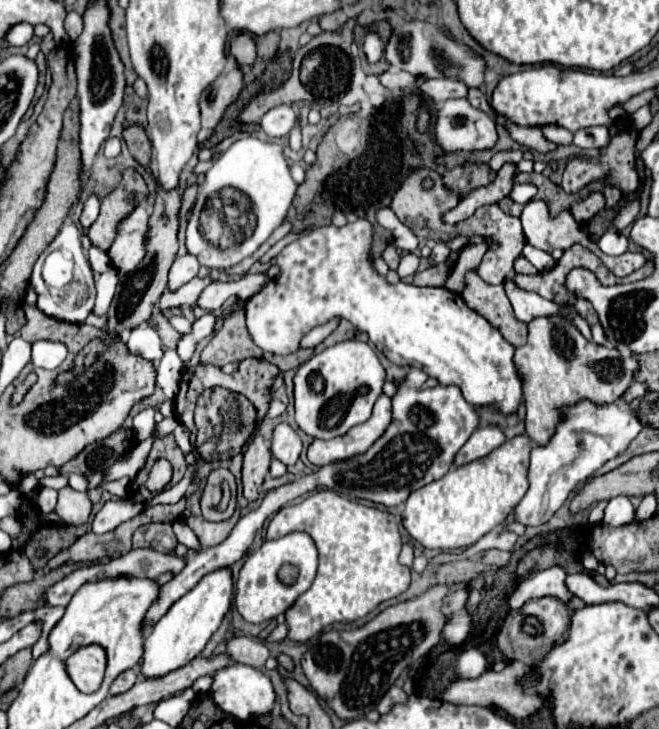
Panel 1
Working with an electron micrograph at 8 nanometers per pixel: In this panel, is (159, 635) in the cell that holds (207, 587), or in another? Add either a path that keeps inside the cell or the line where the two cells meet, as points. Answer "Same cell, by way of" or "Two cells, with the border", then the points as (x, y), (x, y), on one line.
Same cell, by way of (188, 614)

